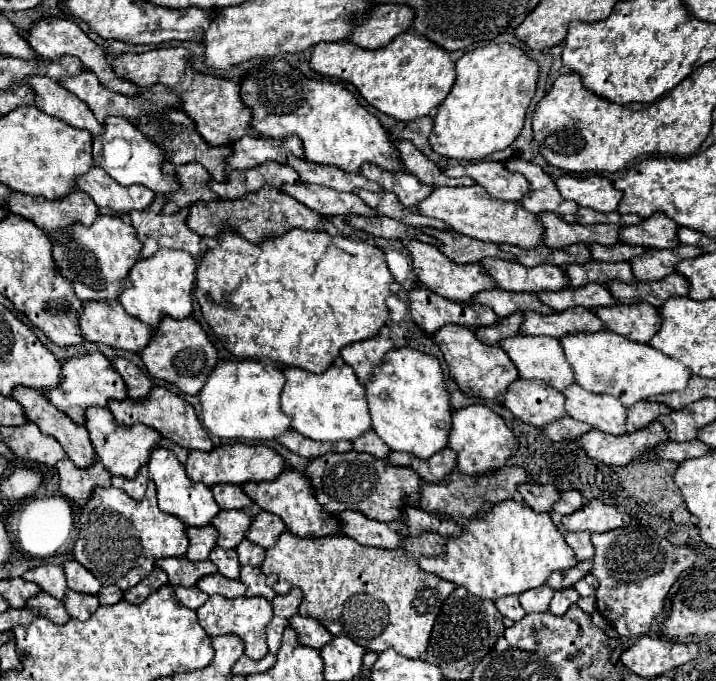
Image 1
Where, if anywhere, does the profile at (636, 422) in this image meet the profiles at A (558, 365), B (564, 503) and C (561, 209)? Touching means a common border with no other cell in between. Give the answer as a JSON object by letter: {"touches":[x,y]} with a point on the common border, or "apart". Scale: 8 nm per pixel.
{"A":"apart","B":"apart","C":"apart"}

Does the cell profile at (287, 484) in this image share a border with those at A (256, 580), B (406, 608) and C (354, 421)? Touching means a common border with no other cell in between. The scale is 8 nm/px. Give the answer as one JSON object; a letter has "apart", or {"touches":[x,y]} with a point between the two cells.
{"A":"apart","B":{"touches":[310,536]},"C":"apart"}

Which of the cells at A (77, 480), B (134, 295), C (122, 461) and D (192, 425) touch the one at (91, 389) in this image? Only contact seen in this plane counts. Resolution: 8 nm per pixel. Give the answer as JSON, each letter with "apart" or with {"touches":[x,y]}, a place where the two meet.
{"A":"apart","B":"apart","C":{"touches":[91,406]},"D":{"touches":[116,399]}}

